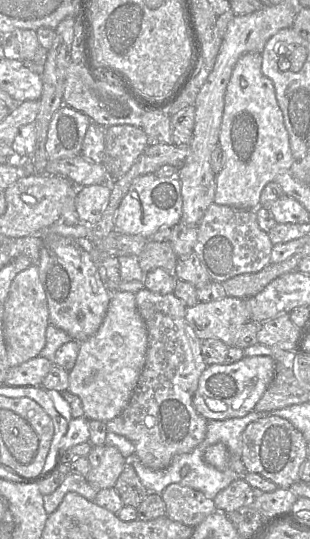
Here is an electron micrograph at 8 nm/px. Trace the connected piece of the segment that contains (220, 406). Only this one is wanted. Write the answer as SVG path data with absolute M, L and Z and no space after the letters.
M244 356L235 363L209 365L200 376L193 405L208 421L244 417L255 409L274 376L275 361L270 356Z

